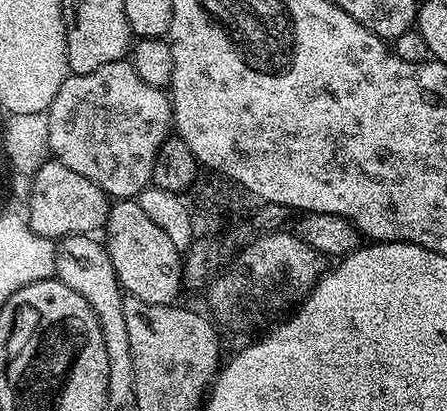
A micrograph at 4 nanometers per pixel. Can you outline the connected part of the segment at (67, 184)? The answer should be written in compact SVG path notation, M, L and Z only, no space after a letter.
M47 160L34 174L28 189L30 189L28 221L30 227L40 236L55 240L69 238L71 234L90 236L105 227L106 217L112 205L111 199L96 183L74 172L62 162Z

